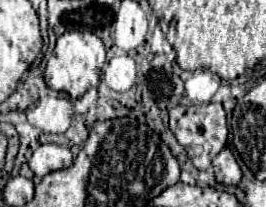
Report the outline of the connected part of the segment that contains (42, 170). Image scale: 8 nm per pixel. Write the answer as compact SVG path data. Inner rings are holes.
M41 144L33 156L29 158L29 168L35 172L37 178L61 168L69 168L73 162L73 154L69 148L59 144Z

